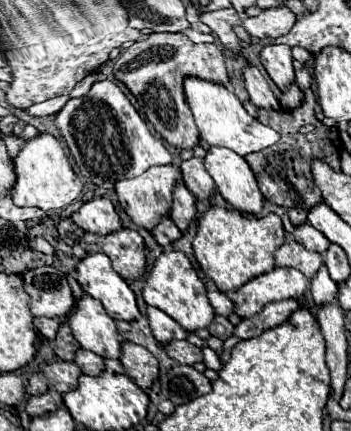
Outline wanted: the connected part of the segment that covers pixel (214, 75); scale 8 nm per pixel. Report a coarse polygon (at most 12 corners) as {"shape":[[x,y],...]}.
{"shape":[[152,33],[114,75],[176,149],[200,141],[184,99],[190,75],[228,83],[222,51]]}

